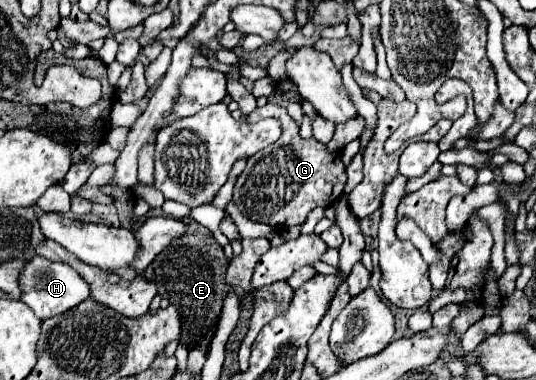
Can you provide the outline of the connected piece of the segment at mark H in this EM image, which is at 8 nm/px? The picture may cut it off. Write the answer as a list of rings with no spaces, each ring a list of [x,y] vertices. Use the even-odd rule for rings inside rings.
[[[34,257],[30,263],[26,263],[24,273],[20,277],[22,287],[22,301],[36,313],[38,319],[48,319],[60,313],[66,313],[68,309],[80,305],[84,299],[90,297],[90,289],[86,287],[86,281],[80,279],[80,275],[66,263],[56,263],[46,257]]]

